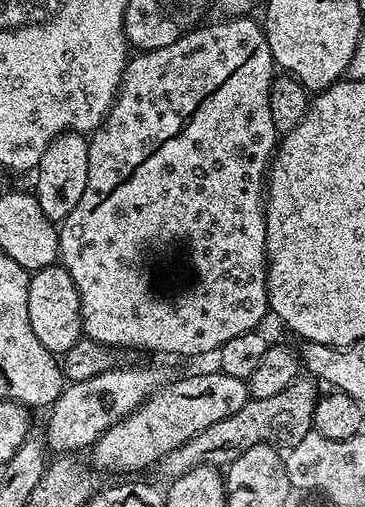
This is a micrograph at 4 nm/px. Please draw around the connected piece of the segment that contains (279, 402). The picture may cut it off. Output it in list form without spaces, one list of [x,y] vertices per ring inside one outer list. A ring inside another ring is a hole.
[[[297,379],[294,383],[290,383],[290,387],[286,387],[286,391],[278,391],[278,395],[270,395],[270,399],[249,399],[238,411],[234,411],[234,415],[226,415],[226,419],[218,419],[218,423],[210,423],[210,427],[206,427],[206,431],[198,431],[198,435],[194,435],[194,439],[182,443],[182,447],[178,447],[170,455],[166,455],[158,466],[159,472],[164,472],[168,479],[175,479],[186,475],[186,471],[199,465],[227,467],[232,464],[234,459],[238,459],[238,455],[250,451],[250,447],[255,445],[271,445],[284,451],[292,449],[298,443],[302,443],[302,439],[306,439],[308,433],[313,432],[312,420],[318,396],[316,388],[318,385],[315,380]]]

